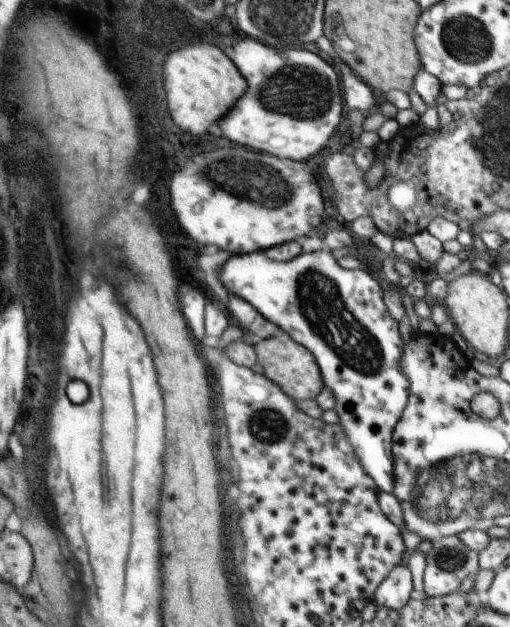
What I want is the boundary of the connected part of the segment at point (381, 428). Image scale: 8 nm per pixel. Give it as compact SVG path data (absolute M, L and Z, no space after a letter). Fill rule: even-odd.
M330 250L328 251L316 251L311 253L300 253L296 258L292 260L282 262L273 261L265 255L265 251L257 253L243 254L243 255L232 255L219 269L217 272L218 280L223 284L223 287L233 295L243 298L248 301L258 312L262 313L270 322L276 324L278 328L288 333L297 343L304 345L317 360L318 366L320 367L324 387L329 388L335 396L335 408L334 410L338 413L339 422L347 434L347 439L353 446L355 455L359 458L365 471L374 479L377 484L378 490L385 493L392 493L394 490L394 461L392 454L392 435L396 423L402 416L406 403L409 399L409 380L404 376L401 367L401 356L404 348L403 340L399 333L399 322L391 317L391 314L386 308L385 302L383 301L383 289L380 284L366 272L365 267L354 270L348 270L342 268L338 261L332 257Z

